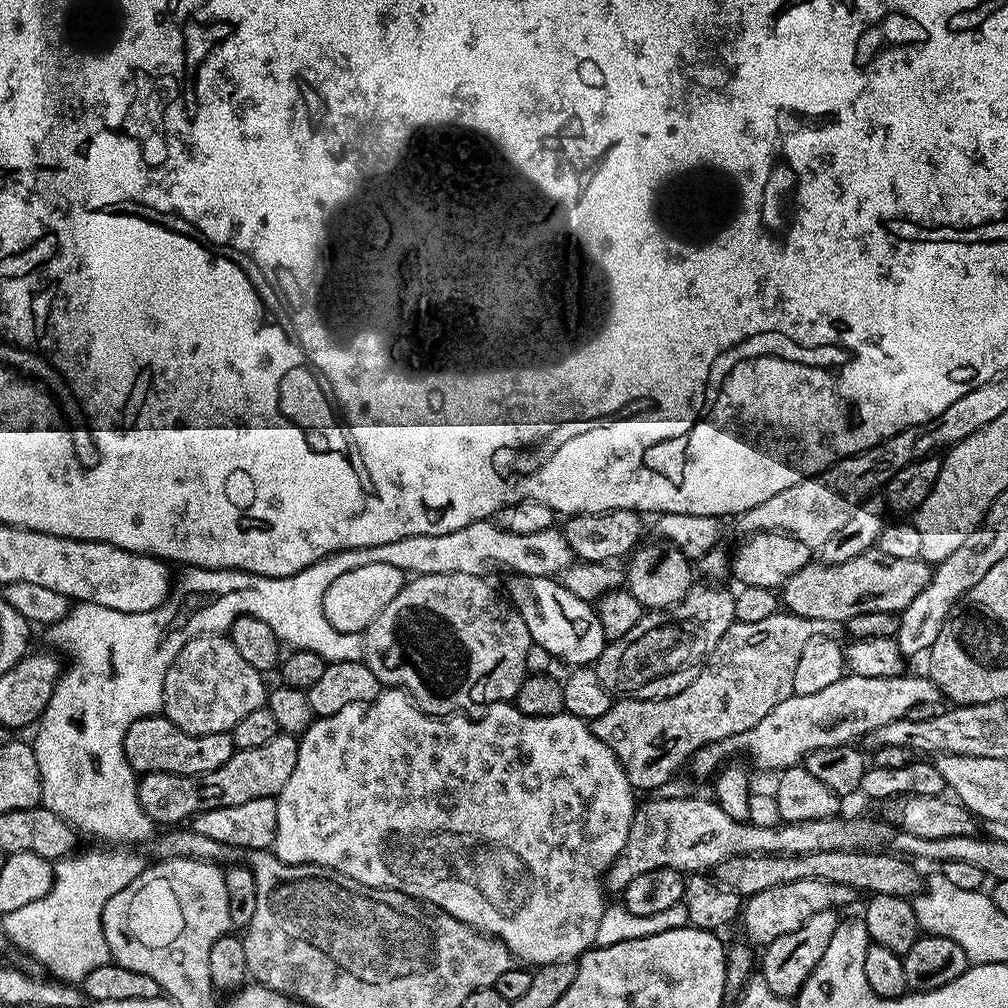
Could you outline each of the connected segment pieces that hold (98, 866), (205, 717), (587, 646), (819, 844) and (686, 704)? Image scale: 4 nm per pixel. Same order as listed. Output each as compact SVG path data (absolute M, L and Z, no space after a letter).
M96 848L93 852L77 851L71 856L65 856L55 865L52 877L52 888L38 902L30 902L30 906L22 906L22 910L5 912L2 916L2 927L8 935L8 943L25 956L31 956L37 965L45 964L49 973L65 982L83 982L90 970L109 963L112 960L110 946L106 946L106 934L102 930L102 913L106 902L118 894L146 867L136 852L119 852L116 848Z
M208 635L192 639L177 654L163 682L163 715L191 736L231 731L236 725L234 708L222 700L210 700L210 642Z
M513 575L509 580L510 603L526 622L534 644L542 646L557 661L565 660L568 666L588 666L597 660L606 641L602 622L598 622L598 614L589 601L570 594L559 579L550 576Z
M664 796L661 800L648 800L645 804L643 801L632 819L622 854L618 854L604 876L604 886L609 893L623 894L638 874L659 868L675 868L681 874L704 874L715 869L717 864L726 862L726 858L740 854L801 856L822 850L871 852L887 845L884 843L888 840L888 832L884 825L872 820L844 819L843 815L839 815L814 822L781 822L771 828L730 818L712 798L695 800L692 796Z
M784 610L777 611L775 615L763 618L760 622L732 624L730 630L722 634L718 646L714 646L698 678L694 678L694 682L690 682L686 690L661 700L617 699L610 710L602 714L602 718L591 721L592 733L606 742L610 750L614 750L633 789L660 788L683 764L685 767L691 761L698 749L758 726L758 722L762 722L762 718L766 718L766 714L770 714L770 710L774 710L778 702L786 702L786 698L793 696L794 669L798 666L798 658L802 655L806 642L810 642L813 635L813 621Z

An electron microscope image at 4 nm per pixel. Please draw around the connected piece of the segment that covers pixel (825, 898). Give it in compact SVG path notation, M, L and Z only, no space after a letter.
M825 880L786 882L782 886L770 886L770 890L762 890L762 894L747 897L743 901L738 920L739 923L744 923L744 932L753 945L767 946L770 942L774 942L774 938L782 938L782 934L791 934L793 930L798 930L798 926L806 926L807 920L814 918L814 914L841 910L840 908L854 903L856 899L858 899L856 889L842 886L838 882Z

